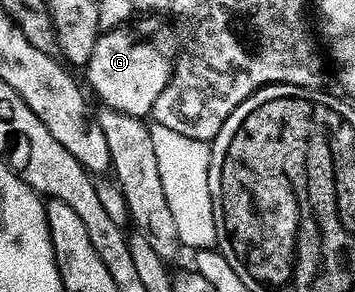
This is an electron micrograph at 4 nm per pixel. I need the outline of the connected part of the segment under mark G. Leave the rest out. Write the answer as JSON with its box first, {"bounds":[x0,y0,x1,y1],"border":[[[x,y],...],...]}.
{"bounds":[86,17,182,116],"border":[[[149,17],[139,24],[138,30],[126,28],[101,35],[93,52],[93,58],[86,67],[89,84],[87,87],[89,89],[92,87],[96,91],[97,98],[106,107],[113,108],[124,116],[153,115],[158,98],[162,98],[162,90],[166,90],[166,86],[172,81],[172,74],[176,70],[178,57],[182,52],[179,31],[167,19]]]}

